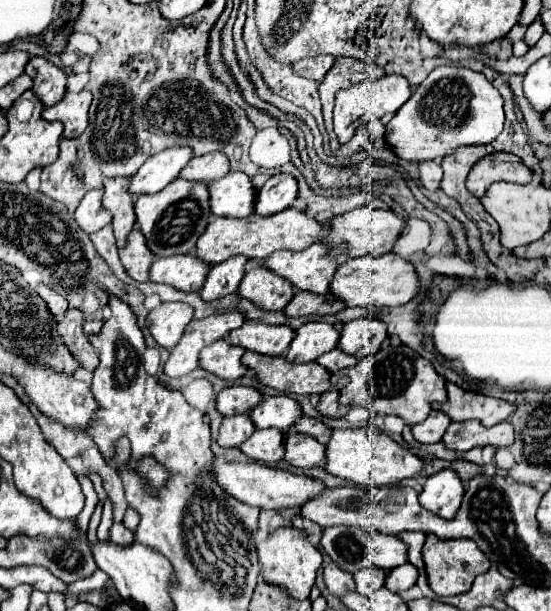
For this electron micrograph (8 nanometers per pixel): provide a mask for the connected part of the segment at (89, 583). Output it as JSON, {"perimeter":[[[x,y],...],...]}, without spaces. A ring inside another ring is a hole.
{"perimeter":[[[97,569],[97,573],[93,573],[91,577],[87,579],[81,579],[81,581],[75,581],[67,585],[69,589],[69,595],[81,593],[81,591],[93,591],[93,589],[103,589],[103,585],[109,581],[109,577]]]}

